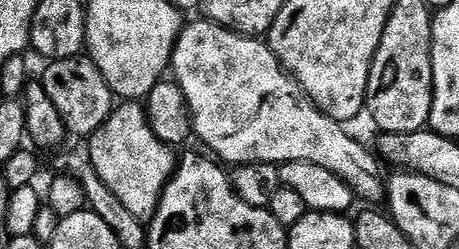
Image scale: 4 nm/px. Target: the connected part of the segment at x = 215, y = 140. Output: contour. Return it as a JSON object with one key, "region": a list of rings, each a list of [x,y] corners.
{"region":[[[201,19],[195,25],[187,24],[182,30],[182,34],[178,36],[178,42],[174,44],[174,56],[172,58],[172,77],[178,82],[178,86],[184,91],[186,102],[190,108],[190,115],[194,118],[194,133],[199,137],[208,148],[214,149],[213,156],[219,162],[225,163],[230,167],[239,165],[257,165],[265,163],[268,165],[281,165],[283,161],[311,161],[316,163],[316,167],[324,167],[328,171],[332,171],[332,175],[336,175],[341,181],[354,192],[355,198],[362,203],[378,203],[374,201],[385,202],[388,197],[388,185],[385,180],[378,178],[378,173],[374,169],[370,169],[370,165],[365,161],[366,149],[354,137],[349,137],[345,133],[343,126],[339,122],[332,120],[330,117],[321,113],[311,101],[305,96],[299,95],[300,90],[294,83],[293,77],[282,68],[282,65],[276,59],[274,52],[270,50],[269,44],[265,40],[257,37],[243,37],[241,33],[234,33],[230,29],[226,29],[222,25],[215,25],[209,19]]]}

